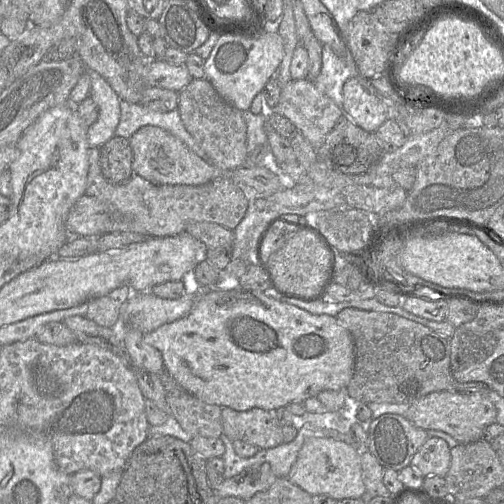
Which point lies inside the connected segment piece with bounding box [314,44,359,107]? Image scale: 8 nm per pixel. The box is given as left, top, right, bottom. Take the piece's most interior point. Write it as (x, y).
(335, 71)

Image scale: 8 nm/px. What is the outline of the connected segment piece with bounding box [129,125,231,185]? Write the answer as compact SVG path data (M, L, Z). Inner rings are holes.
M157 126L139 128L129 138L129 144L133 154L133 172L153 184L203 185L224 177L224 174L231 174L231 170L218 168L199 157L180 139Z

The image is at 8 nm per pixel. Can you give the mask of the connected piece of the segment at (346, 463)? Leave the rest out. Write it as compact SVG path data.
M323 435L312 436L312 437L308 438L307 440L305 440L301 450L298 453L295 463L291 467L288 478L290 479L291 482L300 486L302 489L307 491L312 496L316 495L316 494L325 494L325 495L328 495L328 496L334 498L336 501L341 500L343 498L365 497L366 488L365 488L363 478L362 478L361 450L367 450L367 449L359 449L357 447L357 445L353 445L353 444L347 443L345 441L337 440L337 439L334 439L334 438L328 437L328 436L323 436Z

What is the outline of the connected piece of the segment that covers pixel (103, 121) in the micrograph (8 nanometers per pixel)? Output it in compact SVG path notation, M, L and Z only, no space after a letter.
M86 68L91 80L89 97L97 104L97 120L88 126L87 141L90 146L101 148L115 135L120 119L120 98L108 82L96 71Z

